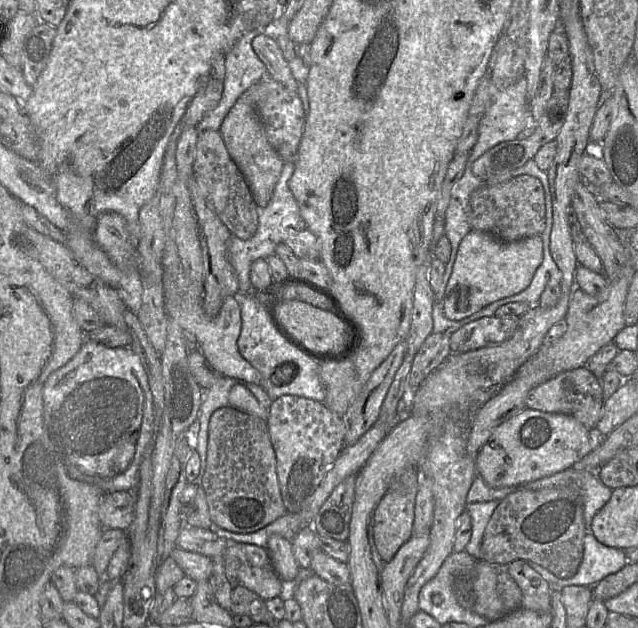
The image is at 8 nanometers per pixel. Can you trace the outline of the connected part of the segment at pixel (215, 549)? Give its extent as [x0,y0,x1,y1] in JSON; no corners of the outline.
[176,524,230,558]

